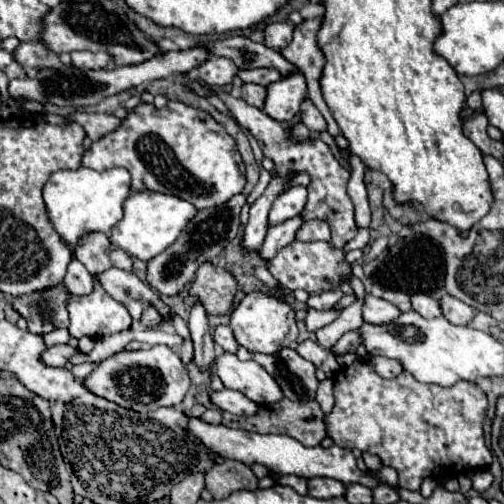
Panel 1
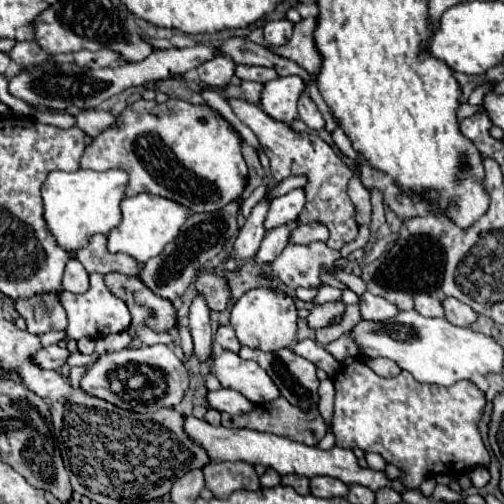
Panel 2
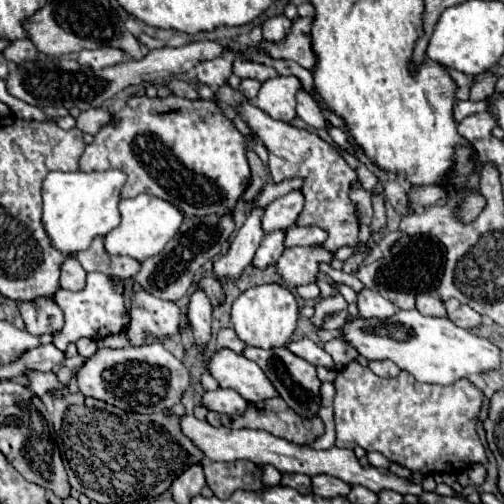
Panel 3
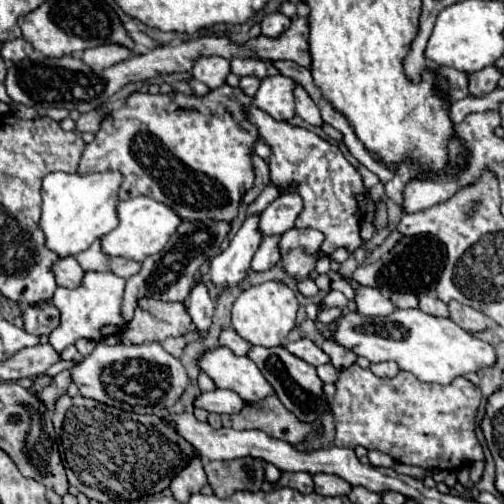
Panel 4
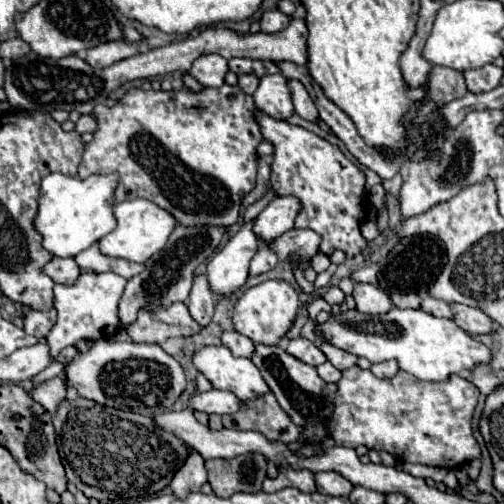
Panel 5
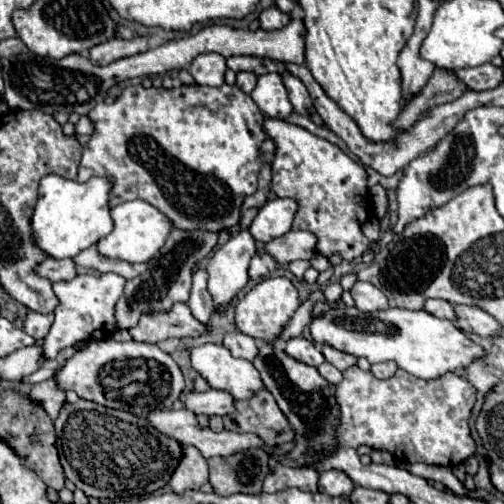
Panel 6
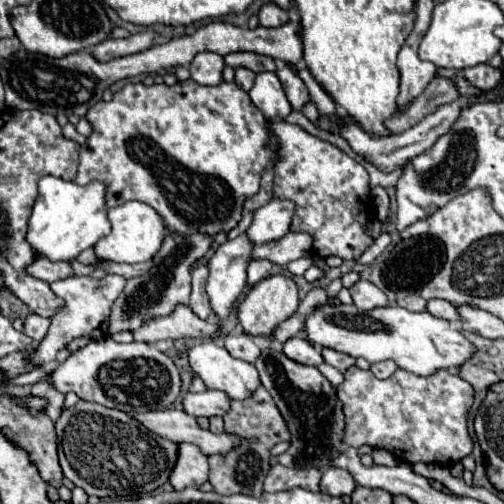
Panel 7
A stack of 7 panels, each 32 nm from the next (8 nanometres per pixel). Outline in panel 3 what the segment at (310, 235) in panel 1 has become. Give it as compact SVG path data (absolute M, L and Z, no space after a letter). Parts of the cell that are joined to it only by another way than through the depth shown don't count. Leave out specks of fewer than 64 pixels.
M294 226L288 230L288 240L286 246L312 246L312 244L322 244L328 238L326 230L318 226Z

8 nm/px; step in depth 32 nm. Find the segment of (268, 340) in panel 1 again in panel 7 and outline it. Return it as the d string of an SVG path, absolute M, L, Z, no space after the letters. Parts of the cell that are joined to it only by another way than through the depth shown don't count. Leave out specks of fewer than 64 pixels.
M268 276L262 282L258 282L240 302L238 306L238 322L242 330L250 336L272 336L276 326L290 318L298 310L298 288L292 278L286 276Z

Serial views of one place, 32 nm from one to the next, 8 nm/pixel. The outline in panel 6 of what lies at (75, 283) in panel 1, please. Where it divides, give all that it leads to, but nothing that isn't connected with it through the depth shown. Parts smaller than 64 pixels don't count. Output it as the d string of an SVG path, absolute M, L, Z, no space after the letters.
M48 258L40 266L36 266L36 272L52 282L64 282L76 278L76 264L72 258L64 258L64 260Z

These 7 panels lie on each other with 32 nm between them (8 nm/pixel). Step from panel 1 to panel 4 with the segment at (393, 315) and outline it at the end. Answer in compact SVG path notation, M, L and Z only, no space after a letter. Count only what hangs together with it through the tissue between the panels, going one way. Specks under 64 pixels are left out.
M360 286L356 290L356 306L364 316L388 316L396 310L396 306L388 298L384 298L376 288L368 286Z

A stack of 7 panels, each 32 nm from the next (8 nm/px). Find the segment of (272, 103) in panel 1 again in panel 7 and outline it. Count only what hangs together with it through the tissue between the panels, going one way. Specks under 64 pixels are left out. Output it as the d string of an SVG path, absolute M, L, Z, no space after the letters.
M262 72L256 76L254 88L250 90L250 98L268 120L274 120L276 116L278 120L284 120L292 112L282 82L274 72Z

